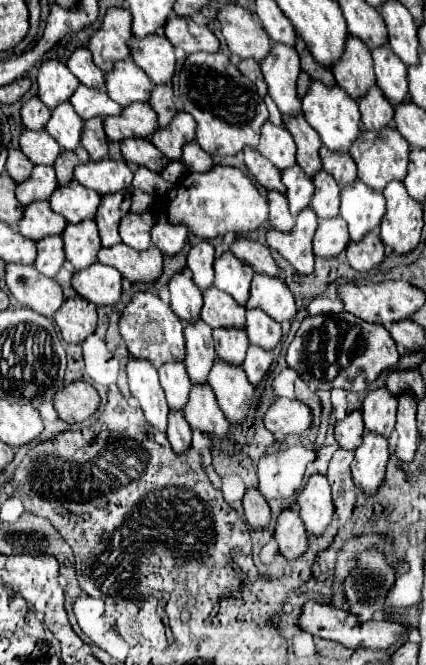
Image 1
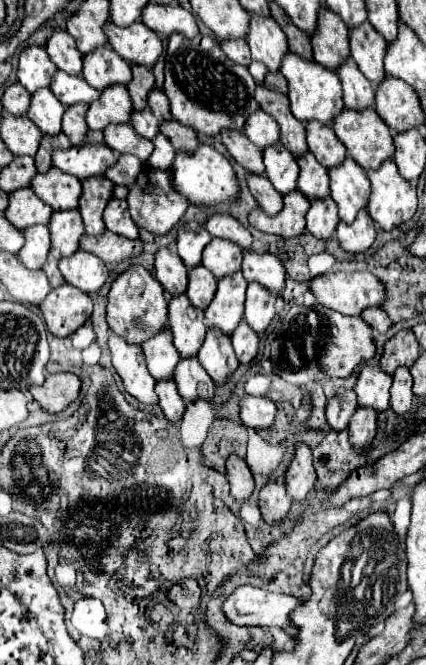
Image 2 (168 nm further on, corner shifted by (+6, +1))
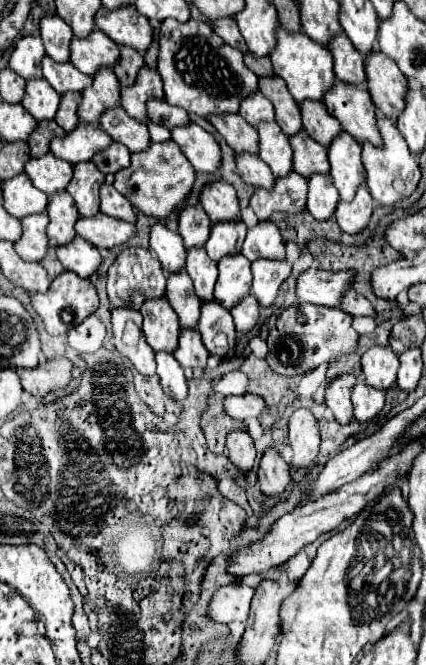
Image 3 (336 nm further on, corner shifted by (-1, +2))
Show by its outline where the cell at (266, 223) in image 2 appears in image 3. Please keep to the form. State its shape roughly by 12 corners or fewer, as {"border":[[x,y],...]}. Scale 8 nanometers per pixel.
{"border":[[276,178],[256,188],[250,206],[260,220],[306,210],[308,178]]}

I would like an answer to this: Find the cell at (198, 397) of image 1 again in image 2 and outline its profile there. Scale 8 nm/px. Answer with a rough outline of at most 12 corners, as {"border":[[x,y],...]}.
{"border":[[197,359],[175,369],[179,395],[193,403],[215,397],[215,387]]}

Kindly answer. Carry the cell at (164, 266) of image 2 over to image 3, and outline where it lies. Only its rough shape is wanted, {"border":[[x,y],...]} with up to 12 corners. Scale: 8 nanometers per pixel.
{"border":[[164,224],[150,228],[150,248],[166,272],[178,272],[186,248]]}

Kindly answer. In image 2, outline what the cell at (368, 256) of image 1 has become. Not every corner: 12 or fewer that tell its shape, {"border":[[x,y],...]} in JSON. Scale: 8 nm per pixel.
{"border":[[367,211],[355,223],[337,225],[335,237],[347,253],[365,253],[377,231]]}

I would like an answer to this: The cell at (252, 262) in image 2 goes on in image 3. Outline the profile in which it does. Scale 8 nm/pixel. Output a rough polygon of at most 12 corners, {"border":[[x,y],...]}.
{"border":[[258,220],[248,228],[242,254],[284,260],[278,226]]}

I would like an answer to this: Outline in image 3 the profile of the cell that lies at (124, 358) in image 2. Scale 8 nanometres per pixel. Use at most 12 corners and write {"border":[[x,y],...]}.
{"border":[[112,308],[116,350],[144,376],[156,374],[154,350],[142,338],[142,314]]}

